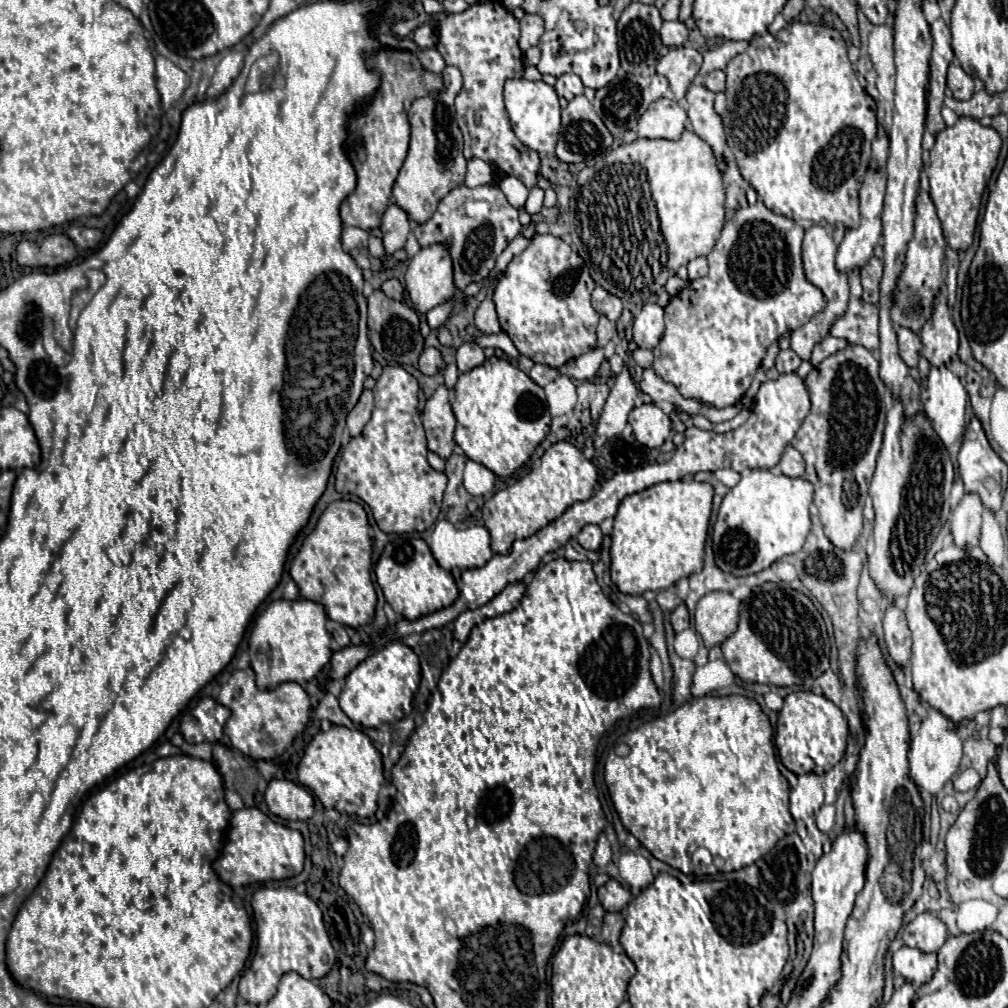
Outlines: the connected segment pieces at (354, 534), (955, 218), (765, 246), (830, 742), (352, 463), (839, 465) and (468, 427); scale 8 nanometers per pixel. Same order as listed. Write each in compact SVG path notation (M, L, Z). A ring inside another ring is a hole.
M334 501L328 505L324 515L320 517L316 529L304 539L302 549L292 561L290 575L300 589L300 597L322 603L332 621L338 621L348 627L360 627L374 621L376 611L376 591L372 585L370 569L372 569L372 539L368 533L368 515L364 507L356 501Z
M960 117L954 127L946 127L936 135L936 145L930 151L930 165L926 167L926 175L930 181L930 197L936 205L944 237L954 251L966 251L972 245L982 193L996 167L1000 145L1000 135L992 127L982 127L976 119L970 117Z
M762 201L742 207L734 213L732 219L726 221L722 235L714 249L708 253L710 271L706 277L694 279L684 287L688 295L672 297L664 307L664 337L654 349L654 369L656 373L676 385L676 389L684 397L698 397L716 407L736 405L746 389L752 383L752 375L756 367L760 367L766 349L788 329L804 325L814 313L824 309L824 295L818 287L812 287L808 279L804 279L802 269L802 237L804 229L782 215L776 215L764 207ZM734 247L734 277L730 269L730 255Z
M796 691L784 699L784 707L778 713L778 725L776 725L776 749L782 765L792 773L804 775L804 773L812 773L816 767L830 771L844 757L846 737L848 737L848 723L842 711L826 697L814 695L812 691Z
M386 365L382 375L376 379L376 385L372 391L374 391L372 419L366 423L364 431L342 449L338 469L336 469L336 491L356 495L364 503L368 503L378 527L384 533L412 533L412 531L422 533L434 525L442 509L446 475L442 471L432 469L430 463L426 461L428 449L426 449L424 429L418 413L418 383L400 365Z
M848 345L844 351L826 357L808 373L804 383L810 395L810 413L796 431L792 447L800 453L816 453L814 471L818 489L814 505L832 545L850 551L862 535L862 509L882 447L884 421L892 395L880 383L878 361L860 345Z
M496 355L458 377L452 407L458 419L454 441L466 457L482 463L500 477L508 477L520 469L550 431L552 417L544 389L516 365Z

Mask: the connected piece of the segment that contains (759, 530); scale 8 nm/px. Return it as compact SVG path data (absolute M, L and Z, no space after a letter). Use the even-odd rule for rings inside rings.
M752 469L724 497L712 531L716 565L732 575L752 575L774 561L794 555L810 531L810 503L814 485L802 477L774 475L768 469Z

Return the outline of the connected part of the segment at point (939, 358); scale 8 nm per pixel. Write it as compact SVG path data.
M940 293L936 299L936 311L922 329L922 355L932 367L942 367L952 361L958 351L958 331L950 319L946 297Z

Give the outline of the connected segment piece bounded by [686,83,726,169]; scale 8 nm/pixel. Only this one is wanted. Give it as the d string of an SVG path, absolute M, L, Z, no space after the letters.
M690 85L686 93L686 103L688 103L688 117L692 121L692 129L698 137L702 137L716 153L720 169L724 169L724 129L722 129L722 119L714 111L714 93L708 91L704 85Z

